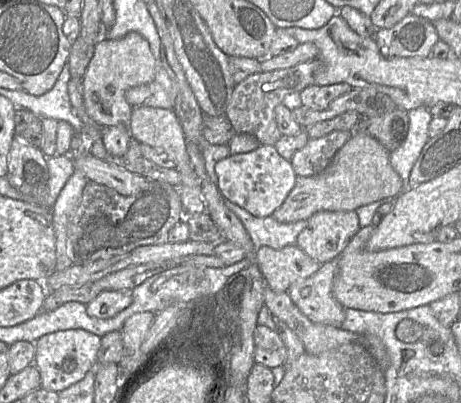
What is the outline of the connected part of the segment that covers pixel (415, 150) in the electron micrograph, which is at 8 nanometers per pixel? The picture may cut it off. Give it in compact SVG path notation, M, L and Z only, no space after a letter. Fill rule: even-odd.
M418 107L407 112L409 127L406 137L403 143L390 153L390 164L401 177L404 189L408 188L410 172L430 138L428 126L433 118L427 107Z

